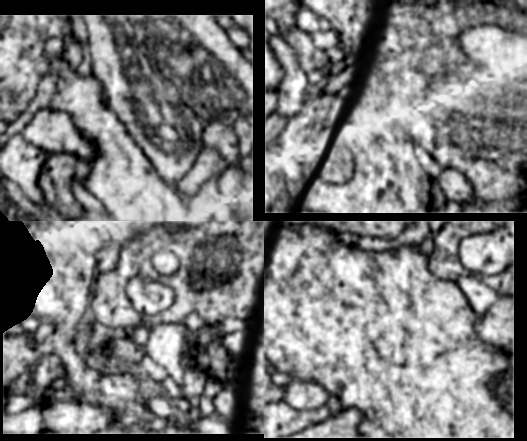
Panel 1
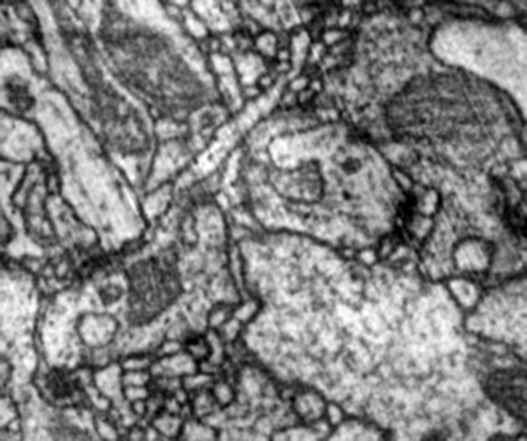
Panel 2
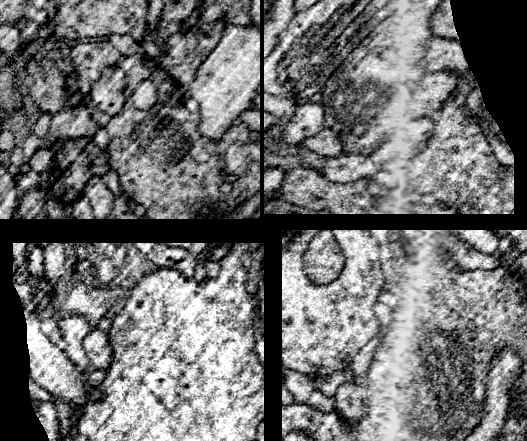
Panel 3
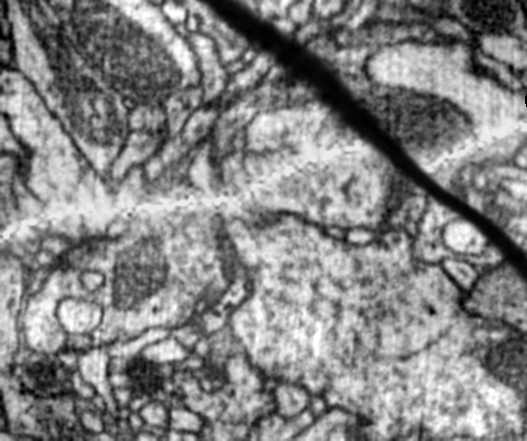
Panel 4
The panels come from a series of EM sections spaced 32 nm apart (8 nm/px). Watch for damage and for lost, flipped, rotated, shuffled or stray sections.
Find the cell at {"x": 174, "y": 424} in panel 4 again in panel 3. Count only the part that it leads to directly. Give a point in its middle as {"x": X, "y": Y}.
{"x": 54, "y": 265}

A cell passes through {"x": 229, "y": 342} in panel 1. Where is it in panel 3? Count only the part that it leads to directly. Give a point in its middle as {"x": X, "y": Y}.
{"x": 100, "y": 199}

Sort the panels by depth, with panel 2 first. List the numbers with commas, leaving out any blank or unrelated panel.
2, 4, 1, 3

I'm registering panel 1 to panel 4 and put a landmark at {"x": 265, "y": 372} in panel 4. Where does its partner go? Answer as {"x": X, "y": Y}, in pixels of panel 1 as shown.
{"x": 275, "y": 362}

